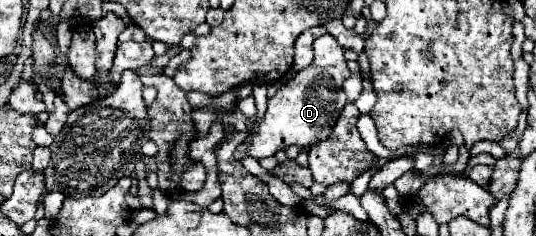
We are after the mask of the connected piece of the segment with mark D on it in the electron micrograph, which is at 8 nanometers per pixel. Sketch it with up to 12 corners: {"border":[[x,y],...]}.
{"border":[[331,35],[269,99],[235,161],[329,137],[351,73]]}

